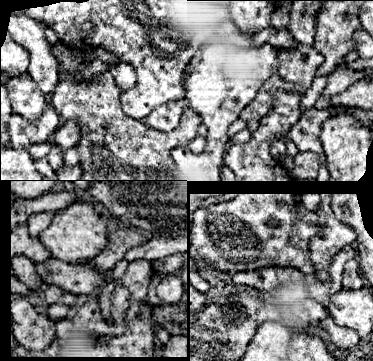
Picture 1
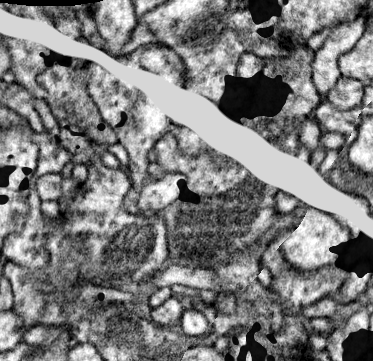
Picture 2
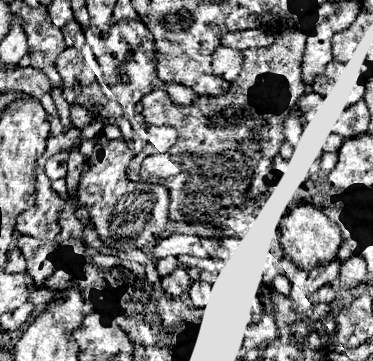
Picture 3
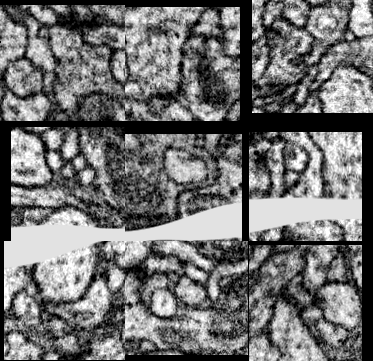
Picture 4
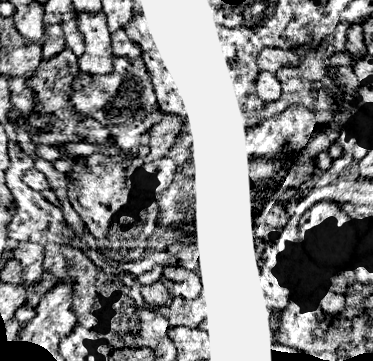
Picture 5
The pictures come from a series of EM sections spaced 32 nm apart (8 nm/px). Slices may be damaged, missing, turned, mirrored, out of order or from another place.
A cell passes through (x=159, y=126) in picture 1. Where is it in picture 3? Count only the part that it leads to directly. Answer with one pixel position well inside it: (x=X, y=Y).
(x=183, y=96)

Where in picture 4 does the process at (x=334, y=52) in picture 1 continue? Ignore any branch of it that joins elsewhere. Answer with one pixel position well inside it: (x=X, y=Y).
(x=326, y=23)

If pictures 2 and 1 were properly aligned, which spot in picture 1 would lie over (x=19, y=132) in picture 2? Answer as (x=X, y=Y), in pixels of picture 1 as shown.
(x=338, y=109)

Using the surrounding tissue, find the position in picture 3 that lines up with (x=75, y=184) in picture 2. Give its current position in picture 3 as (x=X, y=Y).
(x=80, y=161)

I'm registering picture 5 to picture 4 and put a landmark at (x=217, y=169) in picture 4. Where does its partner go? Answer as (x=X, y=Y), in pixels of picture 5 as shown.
(x=123, y=182)

